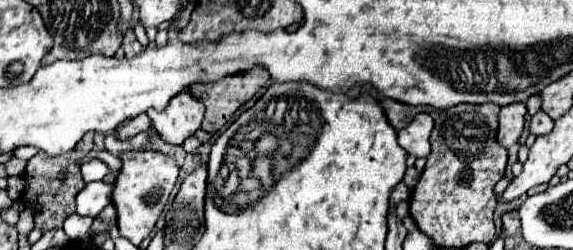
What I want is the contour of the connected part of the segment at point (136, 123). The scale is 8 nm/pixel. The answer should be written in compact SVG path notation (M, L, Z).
M141 114L139 118L133 118L127 124L119 126L117 132L119 132L119 138L129 138L129 136L135 136L135 134L145 132L145 130L151 130L151 128L153 128L151 118L147 114Z

